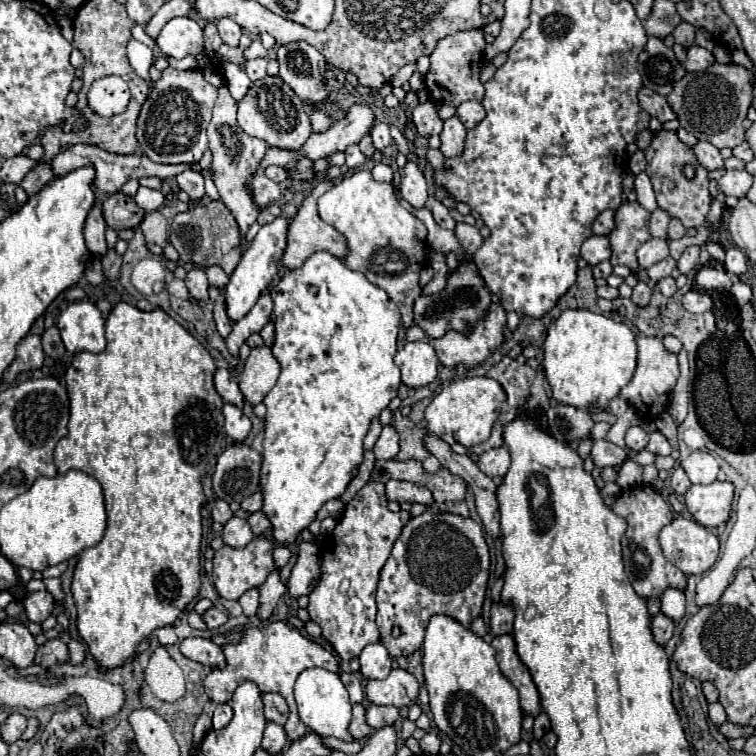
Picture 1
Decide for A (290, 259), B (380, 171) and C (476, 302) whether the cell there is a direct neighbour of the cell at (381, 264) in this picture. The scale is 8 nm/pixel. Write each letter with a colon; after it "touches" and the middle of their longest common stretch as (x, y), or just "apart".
A: touches (331, 224)
B: touches (378, 180)
C: touches (412, 309)

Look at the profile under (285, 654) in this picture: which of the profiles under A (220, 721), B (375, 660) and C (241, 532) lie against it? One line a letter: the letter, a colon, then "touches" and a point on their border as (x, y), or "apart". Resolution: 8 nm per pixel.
A: touches (220, 703)
B: apart
C: apart

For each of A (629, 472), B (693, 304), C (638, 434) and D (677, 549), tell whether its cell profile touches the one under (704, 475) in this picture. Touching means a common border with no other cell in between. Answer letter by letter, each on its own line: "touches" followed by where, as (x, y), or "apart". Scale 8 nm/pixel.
A: apart
B: apart
C: apart
D: apart

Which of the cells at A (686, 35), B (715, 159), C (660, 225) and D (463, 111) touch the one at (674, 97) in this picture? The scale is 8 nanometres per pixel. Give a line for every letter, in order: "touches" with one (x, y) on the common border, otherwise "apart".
A: apart
B: touches (710, 143)
C: apart
D: apart

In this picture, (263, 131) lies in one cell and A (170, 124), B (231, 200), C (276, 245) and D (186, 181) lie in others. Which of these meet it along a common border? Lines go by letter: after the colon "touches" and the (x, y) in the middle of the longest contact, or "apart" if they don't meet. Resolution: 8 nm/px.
A: apart
B: touches (246, 132)
C: apart
D: apart

